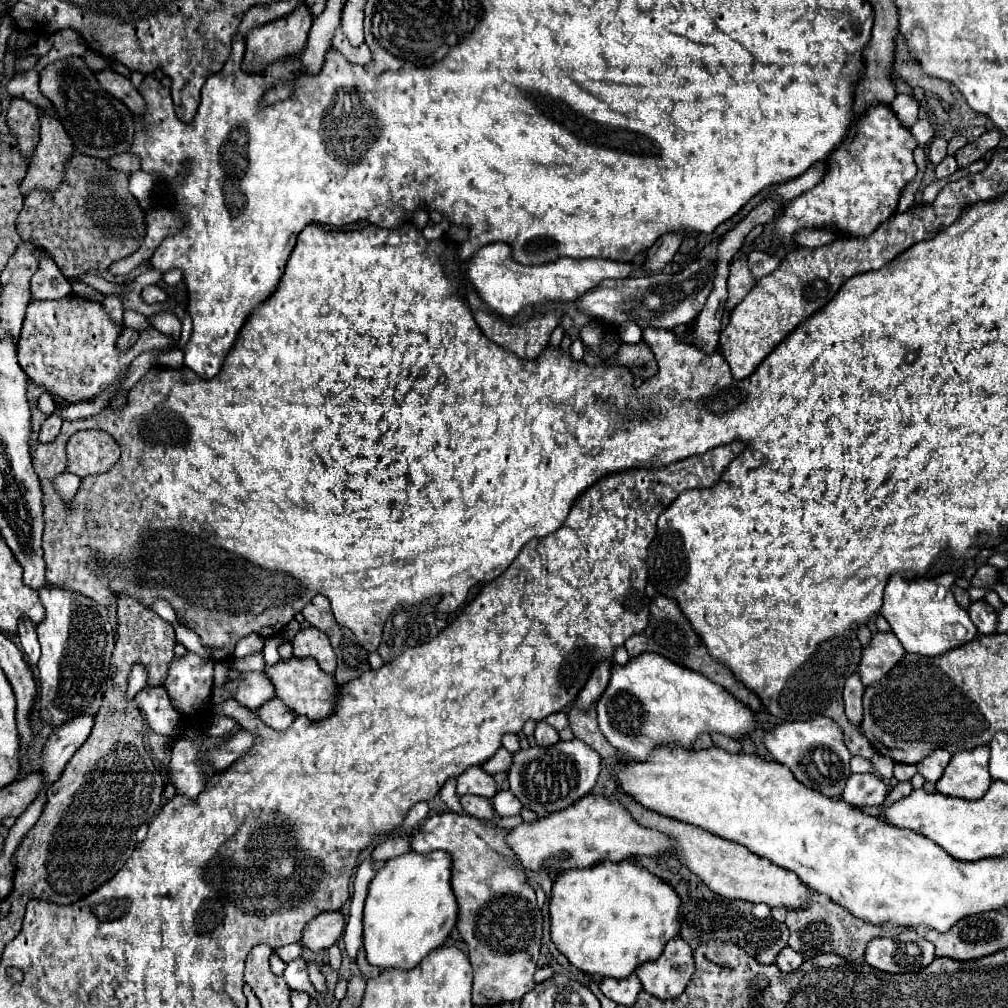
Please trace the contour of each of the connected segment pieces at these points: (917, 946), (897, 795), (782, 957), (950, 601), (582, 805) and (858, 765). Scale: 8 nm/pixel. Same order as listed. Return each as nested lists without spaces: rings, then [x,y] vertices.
[[[907,930],[895,938],[871,940],[865,960],[871,968],[889,974],[905,974],[927,968],[935,960],[935,948],[921,934]]]
[[[899,782],[899,784],[897,784],[897,786],[893,786],[893,790],[889,792],[889,796],[887,796],[885,804],[893,804],[893,802],[897,802],[897,800],[905,798],[909,792],[911,792],[911,784],[909,784],[909,782]]]
[[[783,948],[775,960],[775,964],[779,966],[779,970],[783,974],[791,974],[795,972],[801,964],[803,964],[803,956],[799,956],[793,948]]]
[[[964,568],[939,576],[935,580],[921,580],[909,572],[891,576],[891,580],[885,586],[881,614],[887,618],[893,634],[899,638],[907,652],[933,658],[953,648],[959,648],[977,636],[977,628],[971,622],[969,612],[955,602],[951,592],[956,575],[960,577]]]
[[[587,794],[573,806],[553,812],[537,822],[525,822],[511,830],[507,844],[515,850],[525,870],[561,872],[571,868],[591,868],[605,860],[621,862],[631,856],[655,856],[671,850],[671,840],[661,832],[639,826],[619,802]]]
[[[853,756],[853,760],[851,760],[851,772],[859,772],[859,774],[873,772],[873,766],[871,766],[869,760],[865,760],[861,756]]]

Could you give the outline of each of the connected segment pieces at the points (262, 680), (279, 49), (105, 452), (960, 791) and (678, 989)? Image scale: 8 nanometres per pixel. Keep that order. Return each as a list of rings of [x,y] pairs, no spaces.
[[[265,670],[263,672],[247,672],[247,674],[241,674],[237,680],[229,680],[223,688],[213,686],[209,704],[211,706],[219,704],[231,696],[255,712],[265,702],[275,698],[275,686],[271,684],[271,678],[267,676]]]
[[[299,6],[291,16],[277,20],[277,24],[265,24],[263,28],[255,28],[255,32],[251,32],[251,36],[247,36],[247,42],[245,42],[247,50],[245,50],[245,56],[243,56],[243,62],[241,62],[243,72],[259,74],[267,66],[271,66],[273,62],[277,62],[285,56],[301,54],[305,44],[307,44],[307,34],[309,34],[311,22],[313,22],[313,16],[309,14],[309,10],[305,6]]]
[[[79,431],[67,442],[67,472],[79,478],[103,474],[119,460],[119,454],[119,444],[106,432]]]
[[[977,746],[953,754],[941,780],[937,782],[937,792],[955,798],[979,800],[991,786],[989,776],[989,746]]]
[[[673,938],[657,960],[639,966],[635,974],[651,996],[659,1000],[675,1000],[683,994],[695,974],[693,950],[685,940]]]

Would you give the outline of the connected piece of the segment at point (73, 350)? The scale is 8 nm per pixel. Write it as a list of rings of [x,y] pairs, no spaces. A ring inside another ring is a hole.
[[[67,296],[63,300],[47,302],[35,300],[27,306],[23,330],[19,336],[19,364],[33,382],[43,384],[51,394],[59,394],[59,398],[67,400],[69,404],[93,400],[111,390],[107,408],[123,410],[127,406],[127,390],[117,392],[115,386],[119,386],[119,382],[127,376],[131,362],[141,352],[171,346],[171,338],[155,328],[149,328],[139,336],[135,346],[121,350],[117,348],[121,330],[123,326],[111,320],[101,302],[91,302],[79,296]]]

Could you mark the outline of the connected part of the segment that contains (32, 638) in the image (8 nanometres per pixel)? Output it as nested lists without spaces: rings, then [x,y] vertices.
[[[29,618],[19,620],[19,640],[21,640],[21,648],[23,648],[23,654],[29,660],[29,664],[37,664],[37,660],[41,656],[39,638],[35,632],[35,624]]]

